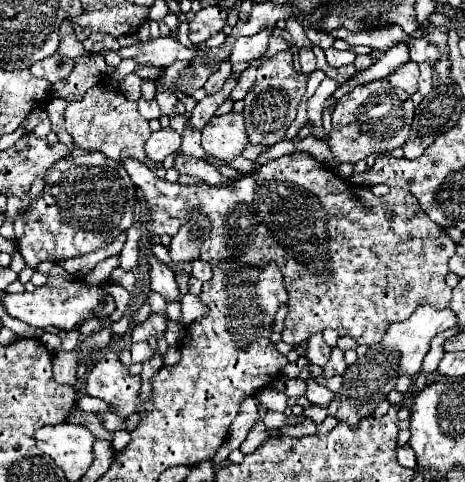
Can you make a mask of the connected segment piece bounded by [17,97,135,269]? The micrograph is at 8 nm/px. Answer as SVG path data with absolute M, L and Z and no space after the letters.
M57 97L47 103L47 113L52 132L57 134L59 142L71 149L71 155L49 167L45 175L45 189L23 213L25 231L17 239L19 253L31 269L45 259L61 261L103 249L133 225L135 187L125 167L101 151L73 147L73 138L65 128L65 107L67 101Z

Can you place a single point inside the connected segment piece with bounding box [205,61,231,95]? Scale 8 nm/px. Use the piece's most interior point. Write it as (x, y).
(217, 80)

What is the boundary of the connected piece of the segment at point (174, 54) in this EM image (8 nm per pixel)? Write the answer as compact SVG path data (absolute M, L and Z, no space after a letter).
M157 37L151 43L135 43L131 47L123 47L117 51L117 55L121 59L135 59L137 65L165 69L175 61L191 61L195 57L195 51L197 47L183 47L171 37Z

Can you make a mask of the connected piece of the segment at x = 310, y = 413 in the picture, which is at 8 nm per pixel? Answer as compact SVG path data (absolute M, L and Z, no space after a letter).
M307 407L305 411L303 411L303 415L307 417L307 419L311 419L313 423L323 423L323 419L327 417L327 409L325 407Z

